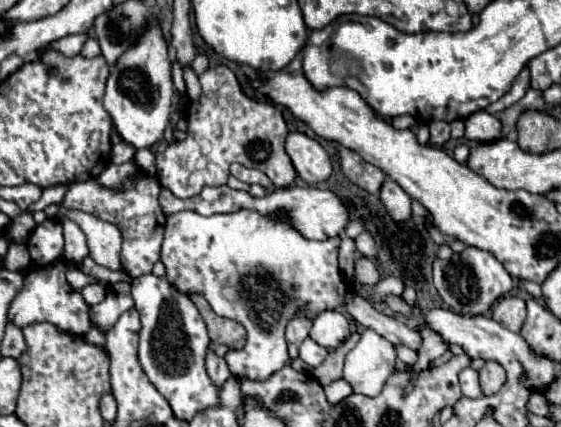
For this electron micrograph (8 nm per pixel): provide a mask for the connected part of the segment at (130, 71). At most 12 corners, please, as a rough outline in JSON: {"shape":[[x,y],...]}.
{"shape":[[156,23],[110,69],[104,109],[150,149],[170,123],[174,85]]}

